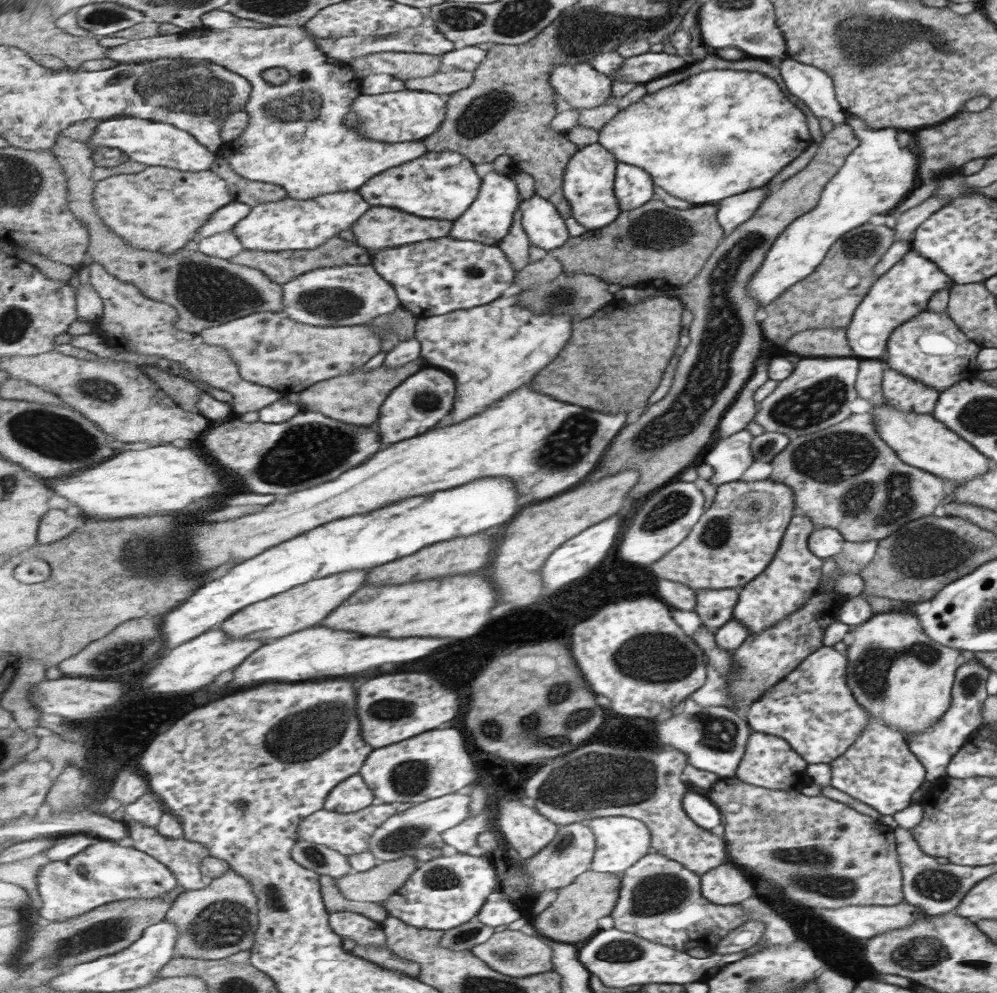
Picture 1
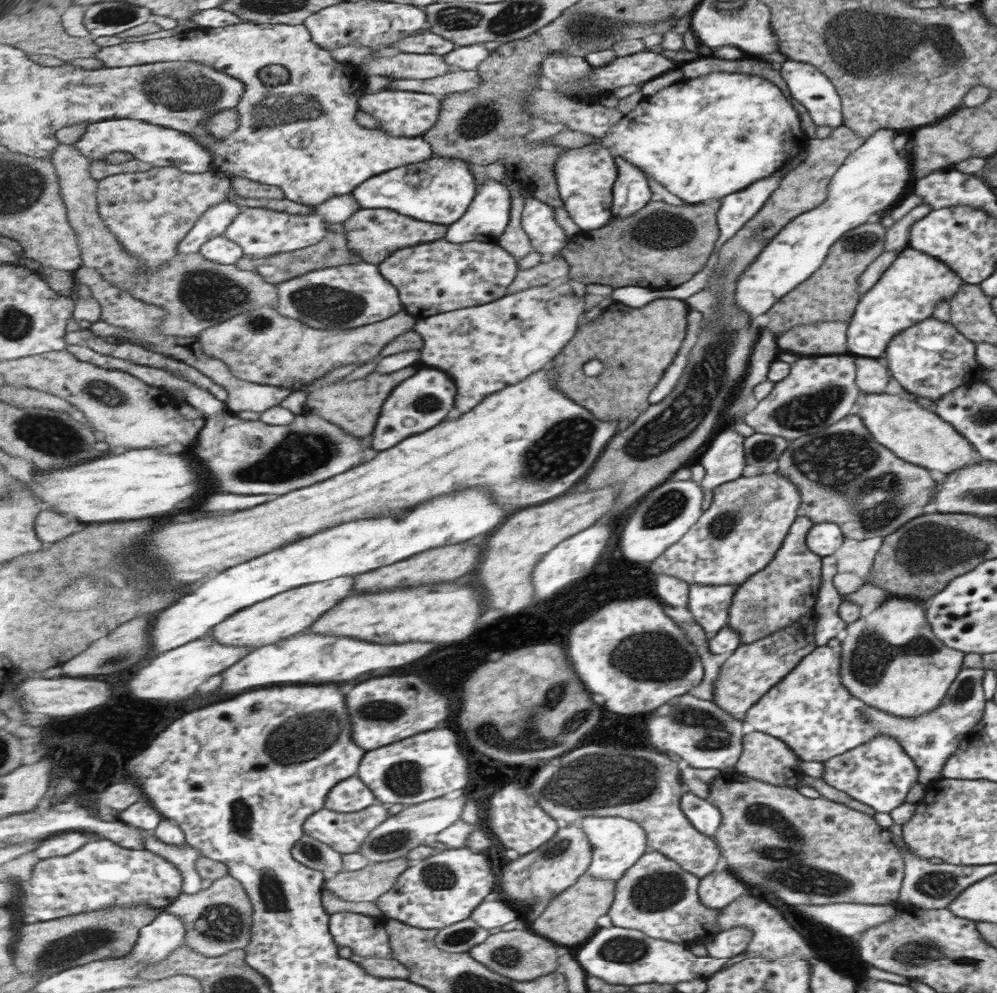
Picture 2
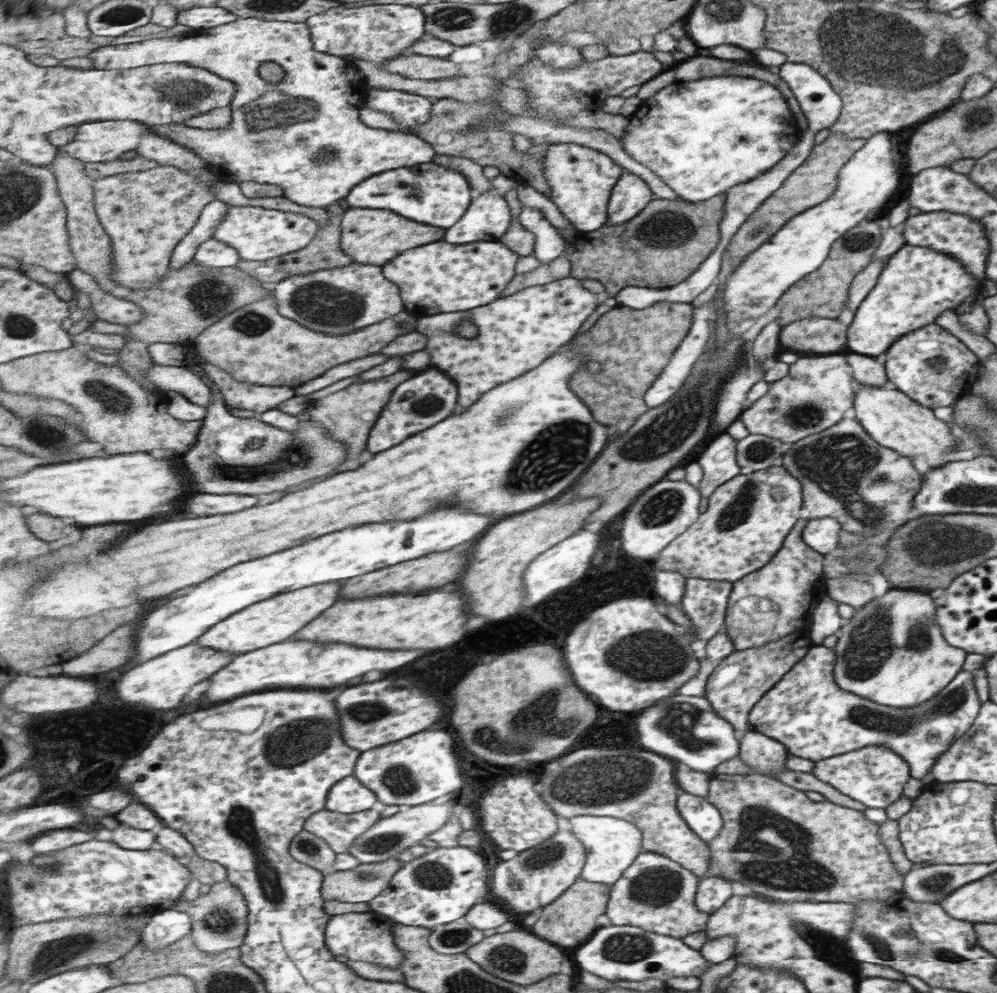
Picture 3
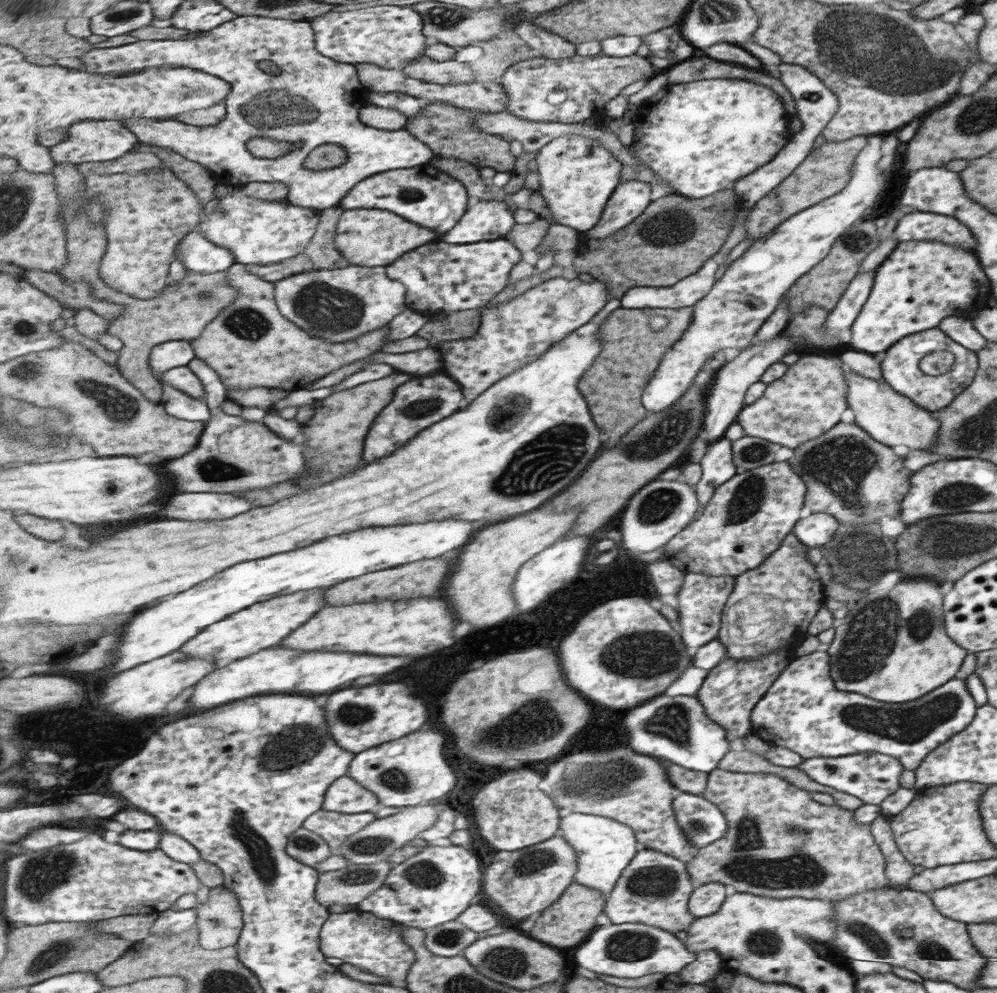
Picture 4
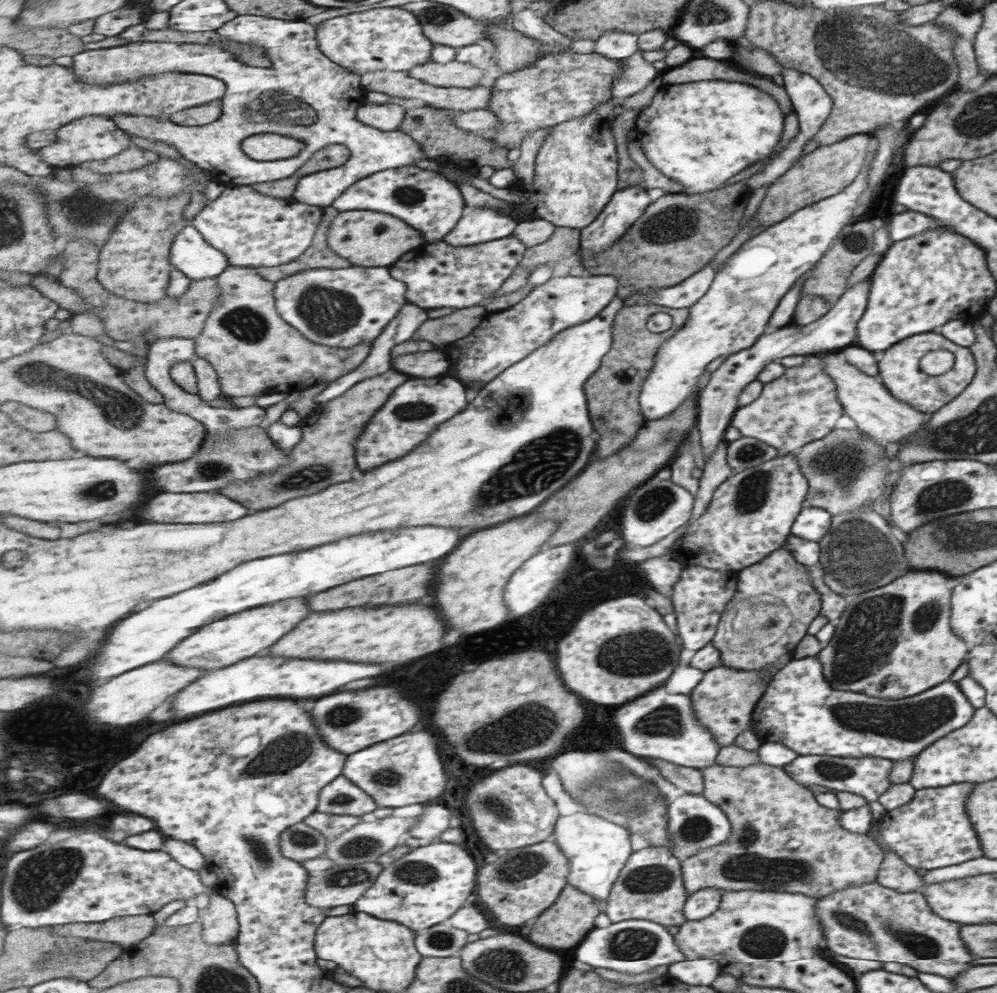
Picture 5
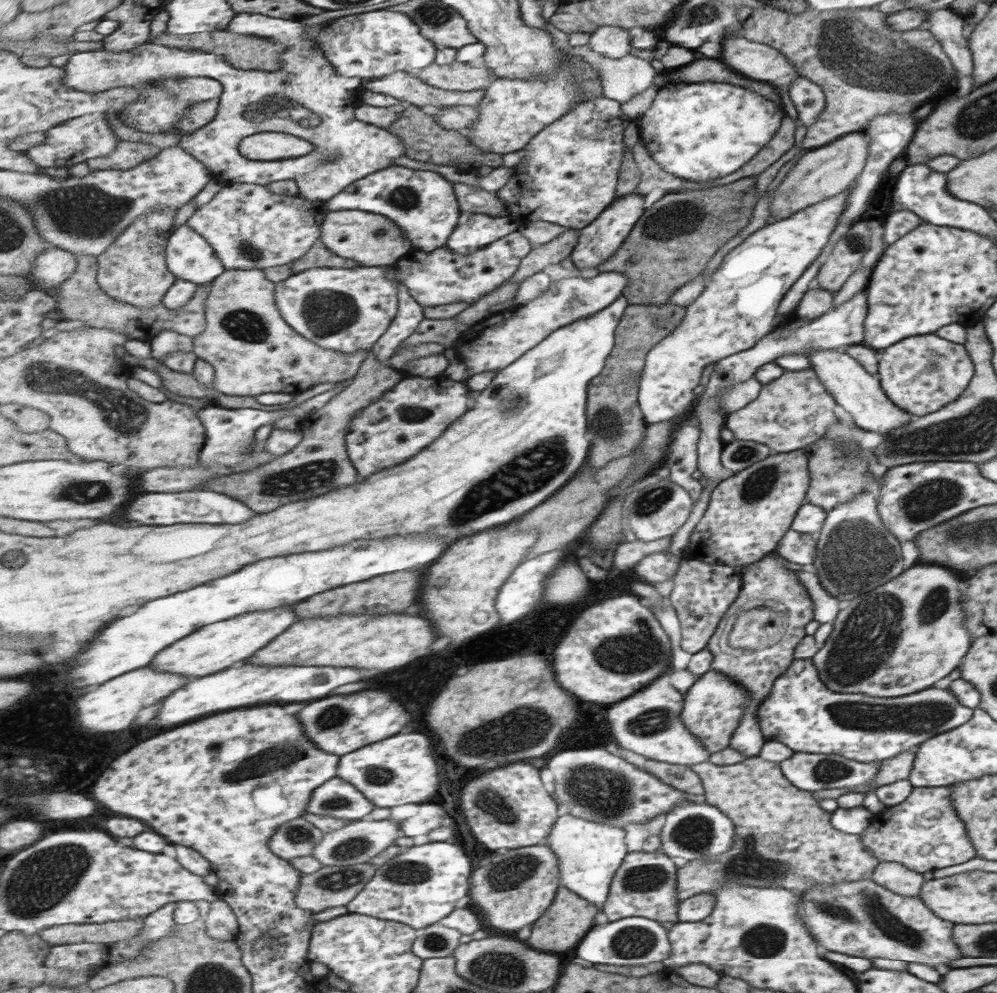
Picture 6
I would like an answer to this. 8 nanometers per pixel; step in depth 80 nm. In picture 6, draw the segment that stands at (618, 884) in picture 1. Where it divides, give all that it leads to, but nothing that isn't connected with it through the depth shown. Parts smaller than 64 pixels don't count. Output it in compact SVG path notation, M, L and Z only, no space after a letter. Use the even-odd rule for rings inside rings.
M565 886L560 887L556 899L548 910L541 920L537 920L535 928L531 930L533 936L529 937L529 944L533 948L541 948L545 952L565 952L569 948L575 948L595 926L597 912L602 911L594 902L579 896L579 893Z

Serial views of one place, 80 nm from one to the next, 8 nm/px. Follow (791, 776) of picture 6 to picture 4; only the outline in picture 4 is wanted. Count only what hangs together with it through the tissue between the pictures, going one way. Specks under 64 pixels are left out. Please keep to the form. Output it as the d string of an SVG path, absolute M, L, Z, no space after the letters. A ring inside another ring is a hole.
M857 753L833 758L805 758L796 769L802 770L817 784L859 798L862 805L854 810L854 819L858 823L869 825L875 818L877 805L901 787L900 780L904 767L895 757L887 756L885 753Z

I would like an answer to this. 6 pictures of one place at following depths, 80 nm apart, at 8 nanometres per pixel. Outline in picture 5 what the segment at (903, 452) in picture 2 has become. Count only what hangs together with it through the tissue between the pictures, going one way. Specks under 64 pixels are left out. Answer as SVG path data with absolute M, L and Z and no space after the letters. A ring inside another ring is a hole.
M819 354L819 356L823 356L821 362L824 364L824 371L832 377L836 384L836 396L862 434L868 434L875 440L903 443L912 434L918 433L924 428L925 413L919 412L911 405L905 404L905 401L894 397L879 380L878 374L869 376L867 373L861 372L840 354L827 354L827 356Z

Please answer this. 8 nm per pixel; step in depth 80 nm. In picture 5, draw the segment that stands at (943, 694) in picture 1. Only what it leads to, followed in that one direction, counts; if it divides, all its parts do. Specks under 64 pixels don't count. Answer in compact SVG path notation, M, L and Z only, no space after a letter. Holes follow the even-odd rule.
M907 572L900 578L895 578L892 582L889 582L883 587L877 587L873 590L865 590L857 596L847 599L847 607L839 619L836 619L837 624L833 631L833 637L829 640L829 643L821 651L816 654L820 663L823 665L823 675L828 679L829 684L834 689L840 691L849 691L861 693L872 698L895 700L908 698L909 696L919 695L920 692L928 691L930 688L936 687L937 684L946 681L960 666L961 663L967 658L970 645L964 642L964 638L954 634L952 624L950 621L951 612L949 608L952 608L952 590L946 586L950 576L946 576L943 573L935 572Z

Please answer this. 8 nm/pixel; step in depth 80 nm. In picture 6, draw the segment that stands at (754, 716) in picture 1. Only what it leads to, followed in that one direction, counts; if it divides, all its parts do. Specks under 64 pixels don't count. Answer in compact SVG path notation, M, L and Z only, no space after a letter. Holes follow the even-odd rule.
M810 658L793 660L777 676L772 691L757 710L764 740L780 742L793 752L837 754L861 762L891 758L936 734L961 726L971 716L972 710L961 706L947 686L931 686L912 695L885 699L833 692L819 680L818 670Z

